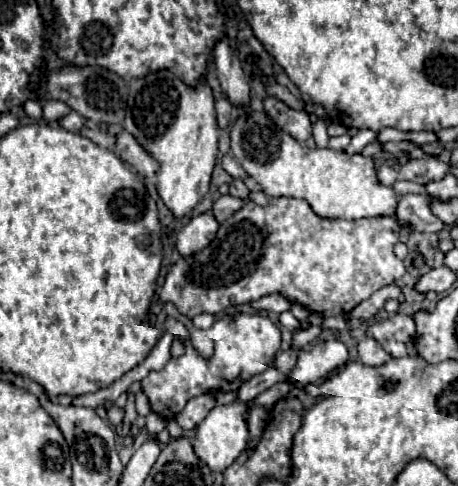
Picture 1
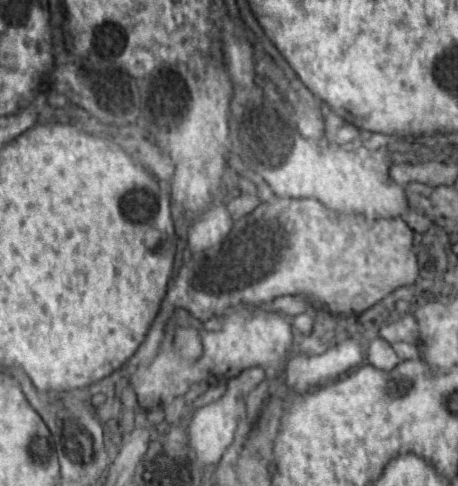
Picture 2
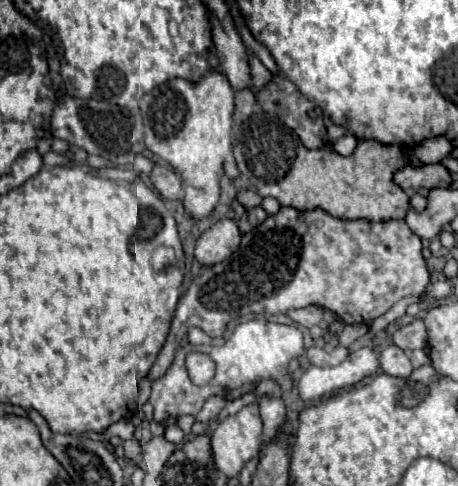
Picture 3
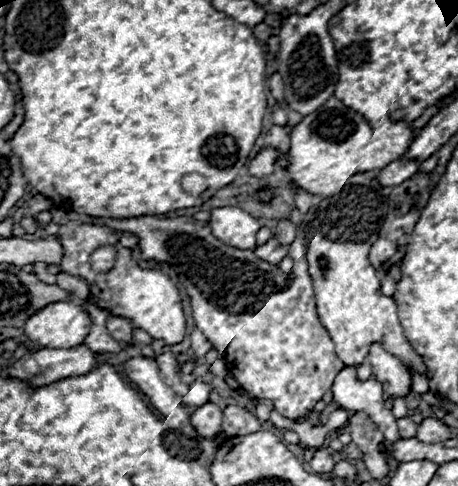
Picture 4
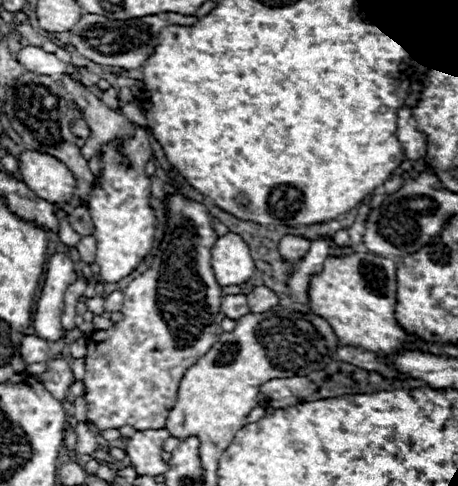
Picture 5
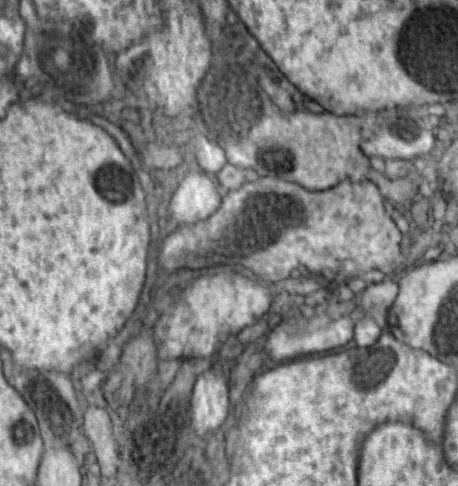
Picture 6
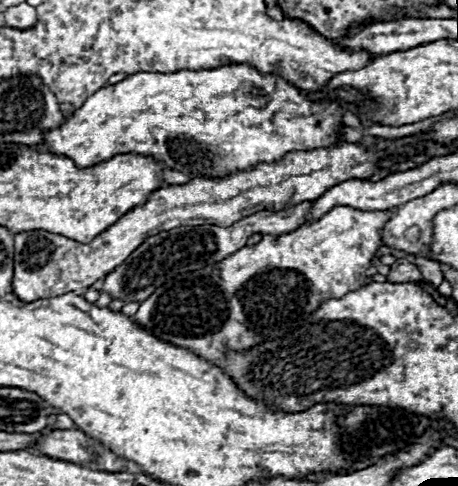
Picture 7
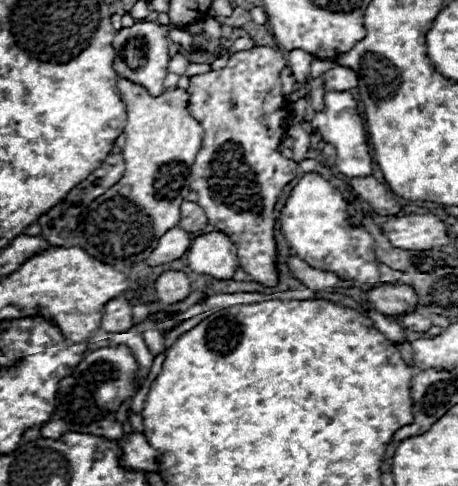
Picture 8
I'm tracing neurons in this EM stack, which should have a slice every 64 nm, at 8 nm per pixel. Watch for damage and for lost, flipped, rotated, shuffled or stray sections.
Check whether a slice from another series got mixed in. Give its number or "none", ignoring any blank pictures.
7

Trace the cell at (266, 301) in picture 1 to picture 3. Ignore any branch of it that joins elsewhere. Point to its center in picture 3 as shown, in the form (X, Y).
(312, 315)

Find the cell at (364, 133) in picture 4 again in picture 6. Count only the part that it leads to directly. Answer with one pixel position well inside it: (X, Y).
(167, 67)

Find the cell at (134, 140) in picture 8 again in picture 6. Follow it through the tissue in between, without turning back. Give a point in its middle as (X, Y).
(318, 151)

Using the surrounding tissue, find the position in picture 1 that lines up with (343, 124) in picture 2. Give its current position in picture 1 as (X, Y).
(331, 121)

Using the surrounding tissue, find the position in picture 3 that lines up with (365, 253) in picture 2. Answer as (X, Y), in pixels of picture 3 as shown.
(374, 262)

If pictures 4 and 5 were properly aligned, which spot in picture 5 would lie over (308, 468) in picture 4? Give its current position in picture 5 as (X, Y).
(55, 459)

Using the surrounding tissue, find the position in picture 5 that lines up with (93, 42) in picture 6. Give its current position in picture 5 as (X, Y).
(420, 252)

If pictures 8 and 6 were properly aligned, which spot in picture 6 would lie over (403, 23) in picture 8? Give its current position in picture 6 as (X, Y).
(420, 395)

